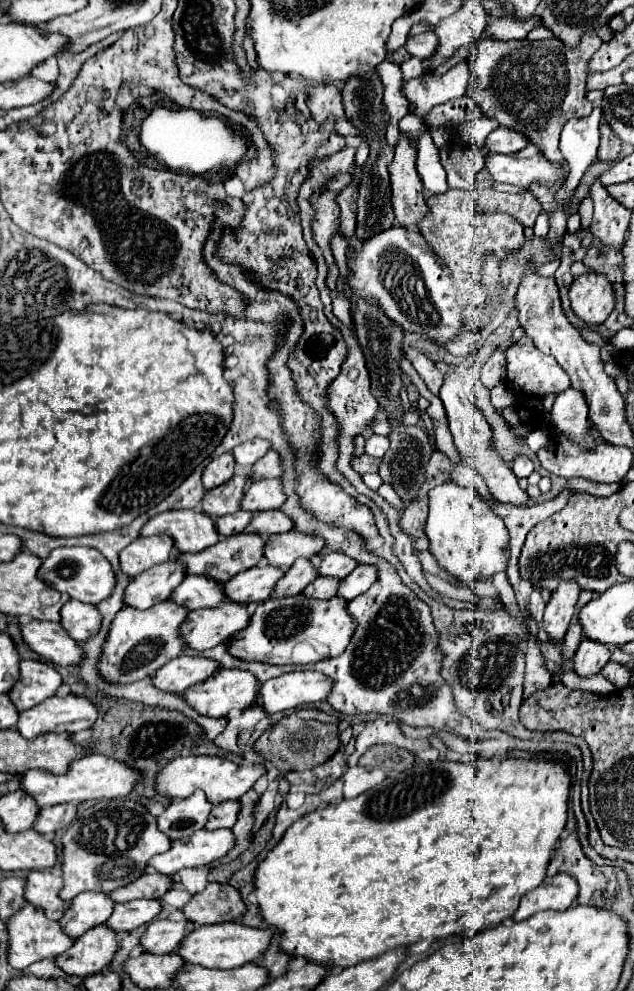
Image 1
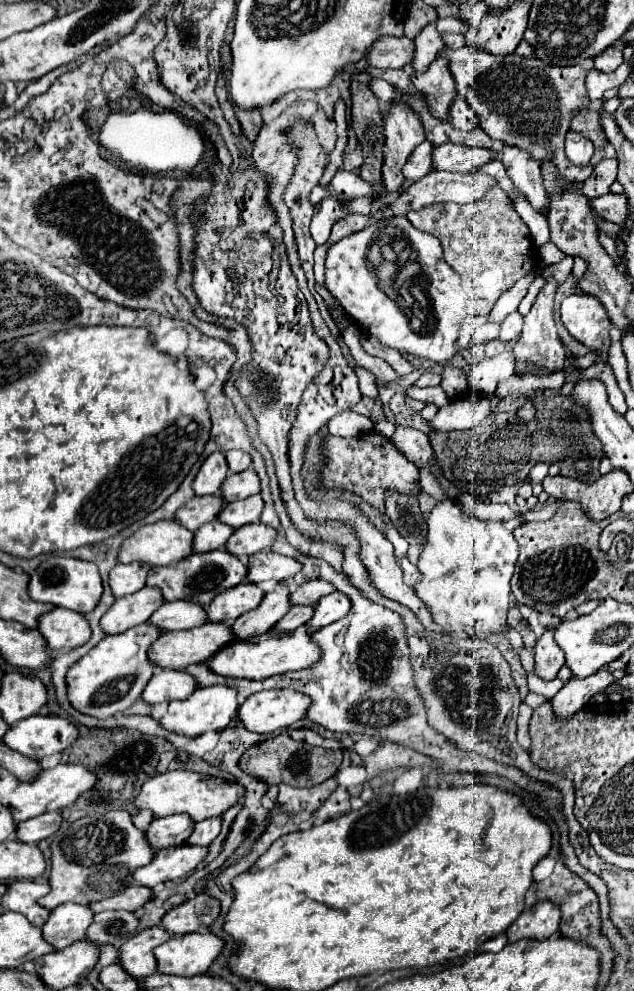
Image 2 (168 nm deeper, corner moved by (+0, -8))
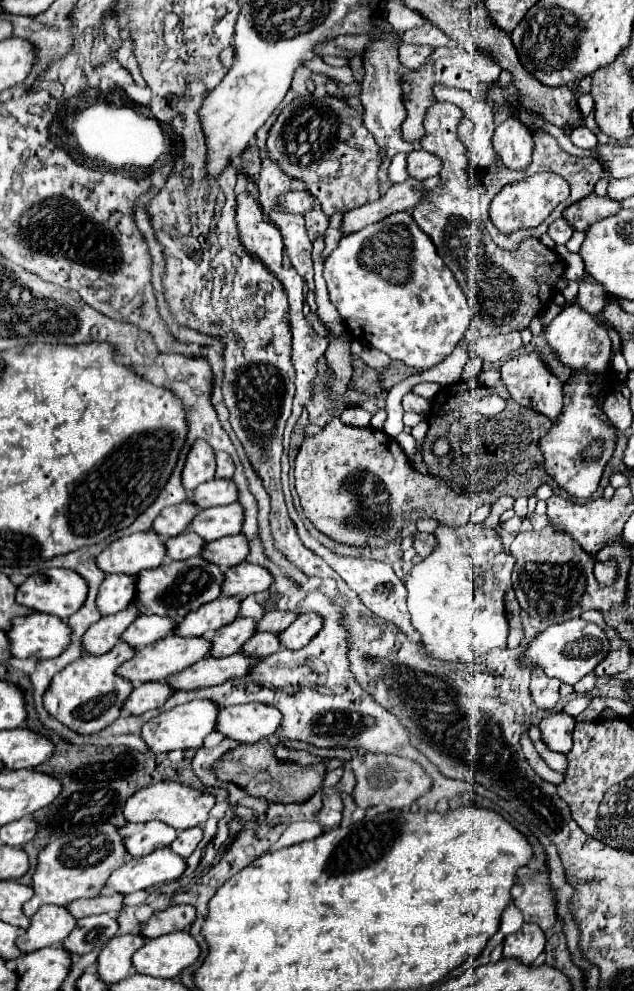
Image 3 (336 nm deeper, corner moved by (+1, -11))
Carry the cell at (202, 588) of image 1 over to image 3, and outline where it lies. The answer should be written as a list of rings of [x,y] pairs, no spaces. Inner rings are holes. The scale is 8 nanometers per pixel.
[[[142,614],[142,616],[138,616],[138,620],[134,620],[134,624],[130,624],[130,628],[126,628],[126,632],[122,634],[122,640],[134,648],[142,648],[146,644],[154,644],[154,642],[162,640],[164,636],[172,634],[176,626],[178,624],[170,616]]]

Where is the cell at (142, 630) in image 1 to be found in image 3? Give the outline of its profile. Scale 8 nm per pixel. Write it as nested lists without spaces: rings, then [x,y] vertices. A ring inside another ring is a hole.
[[[118,642],[112,650],[108,650],[102,656],[92,656],[92,654],[80,656],[78,660],[68,664],[62,672],[58,672],[58,676],[54,676],[50,692],[46,692],[44,696],[46,710],[62,724],[70,726],[80,734],[92,734],[108,728],[120,716],[124,702],[134,690],[130,680],[116,674],[118,666],[130,660],[134,652],[136,648],[132,648],[130,644]]]

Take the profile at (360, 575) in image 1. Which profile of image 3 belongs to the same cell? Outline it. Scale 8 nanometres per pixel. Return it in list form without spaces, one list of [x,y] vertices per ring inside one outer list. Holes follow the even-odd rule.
[[[316,612],[300,614],[294,624],[290,624],[286,630],[280,632],[280,644],[284,648],[298,650],[298,648],[306,646],[308,640],[314,638],[320,632],[322,624],[324,624],[324,618],[320,614],[316,614]]]

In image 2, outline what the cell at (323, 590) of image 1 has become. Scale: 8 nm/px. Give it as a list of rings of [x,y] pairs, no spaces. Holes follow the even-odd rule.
[[[313,605],[291,607],[289,613],[283,619],[279,619],[279,623],[273,625],[273,633],[291,633],[293,629],[301,627],[307,619],[311,619],[311,613],[313,613]]]

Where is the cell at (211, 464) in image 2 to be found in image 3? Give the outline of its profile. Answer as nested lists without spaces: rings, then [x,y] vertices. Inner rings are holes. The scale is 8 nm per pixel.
[[[198,440],[186,460],[184,472],[182,472],[182,484],[188,494],[194,492],[196,486],[210,482],[216,478],[216,456],[214,450],[204,442]]]

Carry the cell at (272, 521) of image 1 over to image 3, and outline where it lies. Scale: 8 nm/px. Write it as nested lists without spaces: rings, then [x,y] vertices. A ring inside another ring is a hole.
[[[234,534],[234,536],[226,536],[222,540],[214,540],[208,542],[206,548],[202,550],[202,558],[210,560],[212,564],[218,564],[220,568],[232,568],[240,562],[246,560],[250,552],[250,544],[248,538],[244,534]]]

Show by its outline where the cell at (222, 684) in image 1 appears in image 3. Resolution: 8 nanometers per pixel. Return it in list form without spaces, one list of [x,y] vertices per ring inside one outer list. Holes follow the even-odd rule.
[[[192,700],[192,702],[186,702],[182,706],[174,706],[172,710],[166,710],[162,714],[158,714],[156,718],[148,720],[144,726],[142,726],[142,740],[150,746],[150,750],[154,754],[160,754],[160,752],[172,752],[172,750],[190,750],[190,748],[200,748],[204,738],[216,730],[216,718],[218,718],[218,704],[212,702],[212,700]]]

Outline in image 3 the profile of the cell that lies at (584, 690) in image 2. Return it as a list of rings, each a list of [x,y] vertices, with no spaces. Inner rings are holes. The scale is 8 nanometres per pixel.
[[[552,712],[540,722],[542,740],[556,752],[566,754],[572,744],[572,730],[574,730],[576,718],[568,716],[566,712]]]

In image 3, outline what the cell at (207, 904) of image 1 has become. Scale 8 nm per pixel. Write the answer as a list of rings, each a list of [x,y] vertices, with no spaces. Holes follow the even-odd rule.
[[[186,904],[186,906],[170,906],[162,912],[154,912],[152,918],[142,926],[142,936],[146,938],[158,938],[170,932],[184,930],[186,926],[192,926],[196,920],[196,908]]]

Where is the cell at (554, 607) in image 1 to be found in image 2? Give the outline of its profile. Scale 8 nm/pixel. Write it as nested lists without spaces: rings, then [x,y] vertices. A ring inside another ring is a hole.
[[[547,629],[535,645],[535,675],[543,681],[555,679],[565,663],[565,655],[553,639],[553,631],[555,629]]]

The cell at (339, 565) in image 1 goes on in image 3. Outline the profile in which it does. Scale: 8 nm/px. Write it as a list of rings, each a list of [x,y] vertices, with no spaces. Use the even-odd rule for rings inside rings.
[[[270,610],[262,616],[262,620],[258,622],[258,630],[270,630],[270,632],[282,632],[284,628],[288,628],[294,620],[298,618],[298,612],[290,612],[290,610]]]

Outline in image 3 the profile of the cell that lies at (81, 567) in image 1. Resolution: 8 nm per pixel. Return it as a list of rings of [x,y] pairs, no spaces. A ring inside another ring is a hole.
[[[46,568],[46,570],[38,570],[36,574],[26,578],[26,582],[18,588],[16,600],[22,606],[28,606],[28,608],[32,608],[36,612],[54,614],[54,616],[66,620],[78,608],[82,608],[86,596],[88,596],[88,582],[78,572],[68,570],[68,568]]]

